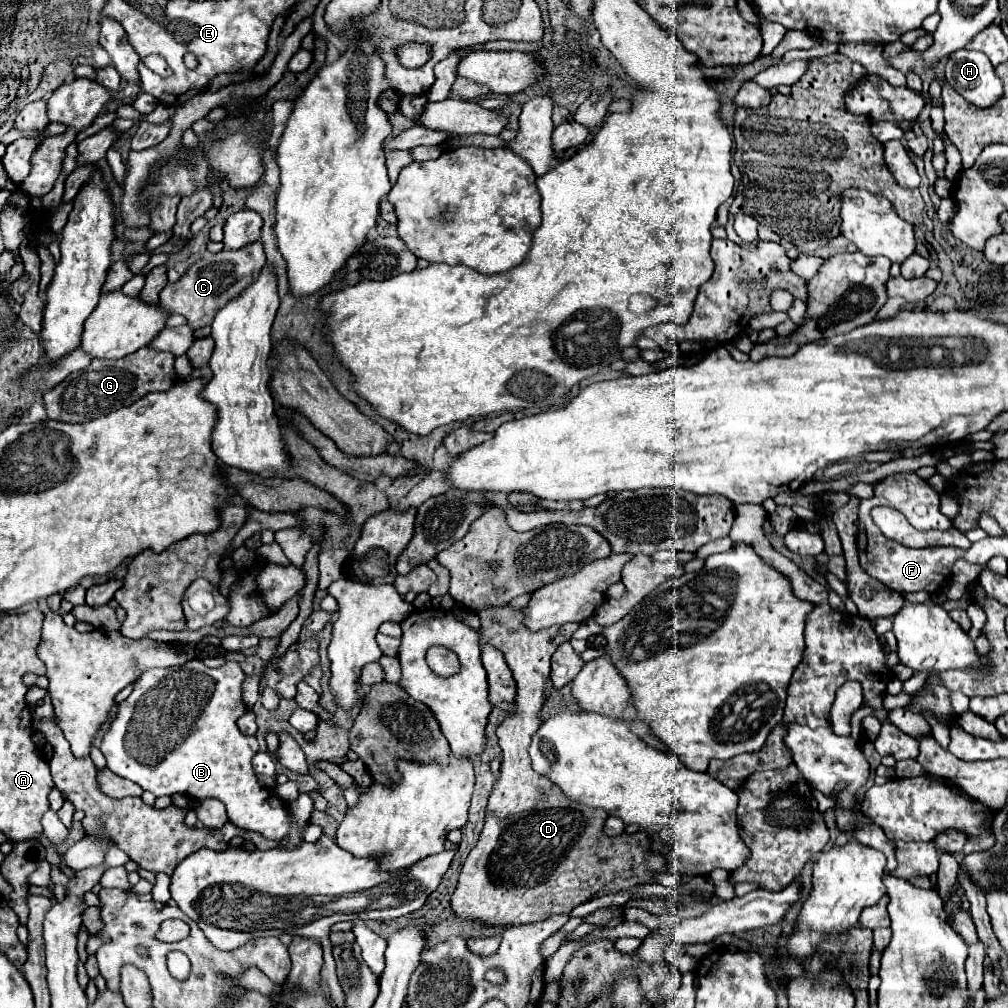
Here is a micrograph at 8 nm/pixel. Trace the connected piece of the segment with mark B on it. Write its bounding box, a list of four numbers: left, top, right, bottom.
[101,659,291,841]

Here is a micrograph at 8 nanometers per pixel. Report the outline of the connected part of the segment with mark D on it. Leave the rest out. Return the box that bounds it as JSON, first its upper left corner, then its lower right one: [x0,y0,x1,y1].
[451,607,669,929]

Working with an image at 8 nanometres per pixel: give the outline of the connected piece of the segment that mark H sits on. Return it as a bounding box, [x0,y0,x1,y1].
[945,49,1003,107]

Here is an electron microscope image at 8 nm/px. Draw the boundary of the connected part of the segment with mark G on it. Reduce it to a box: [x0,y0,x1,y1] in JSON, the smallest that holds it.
[43,347,177,423]

